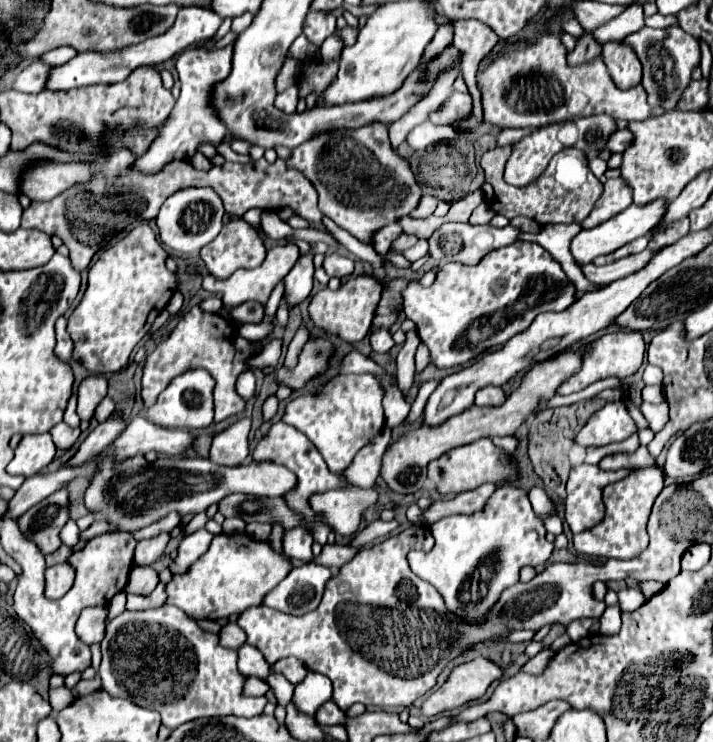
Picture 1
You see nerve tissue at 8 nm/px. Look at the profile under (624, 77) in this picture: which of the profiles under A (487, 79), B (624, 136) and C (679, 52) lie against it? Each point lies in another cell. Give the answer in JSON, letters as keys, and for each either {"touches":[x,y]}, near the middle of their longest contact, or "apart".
{"A":{"touches":[611,76]},"B":"apart","C":{"touches":[637,57]}}

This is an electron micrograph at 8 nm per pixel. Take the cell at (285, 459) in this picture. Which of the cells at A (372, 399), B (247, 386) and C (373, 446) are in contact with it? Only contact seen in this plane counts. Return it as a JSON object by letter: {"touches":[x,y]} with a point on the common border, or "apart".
{"A":{"touches":[322,456]},"B":"apart","C":{"touches":[343,478]}}

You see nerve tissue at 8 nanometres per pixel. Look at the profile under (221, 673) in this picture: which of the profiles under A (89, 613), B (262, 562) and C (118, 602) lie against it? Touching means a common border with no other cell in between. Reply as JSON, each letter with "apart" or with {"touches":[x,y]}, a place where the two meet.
{"A":{"touches":[105,633]},"B":{"touches":[181,611]},"C":{"touches":[116,615]}}

